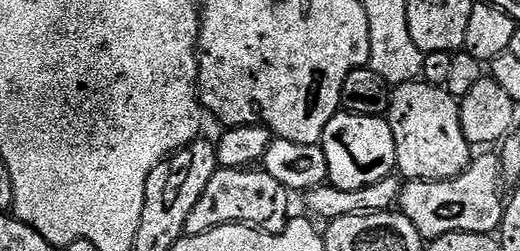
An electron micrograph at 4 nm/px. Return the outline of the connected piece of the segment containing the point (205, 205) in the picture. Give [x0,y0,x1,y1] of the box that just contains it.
[185,169,290,235]

